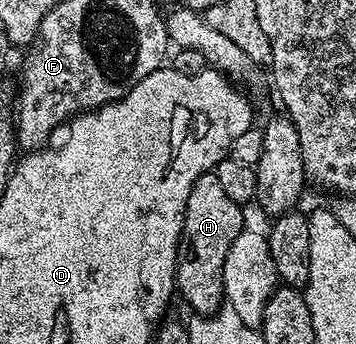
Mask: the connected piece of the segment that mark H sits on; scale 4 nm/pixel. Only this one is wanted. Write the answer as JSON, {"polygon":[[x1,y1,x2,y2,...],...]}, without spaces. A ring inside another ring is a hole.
{"polygon":[[214,173,197,177,189,189,189,201,183,214,183,236,179,239,179,262,175,264,178,294,192,307,196,316,213,315,224,306,223,266,229,245,245,229,244,208,233,201,218,183]]}

